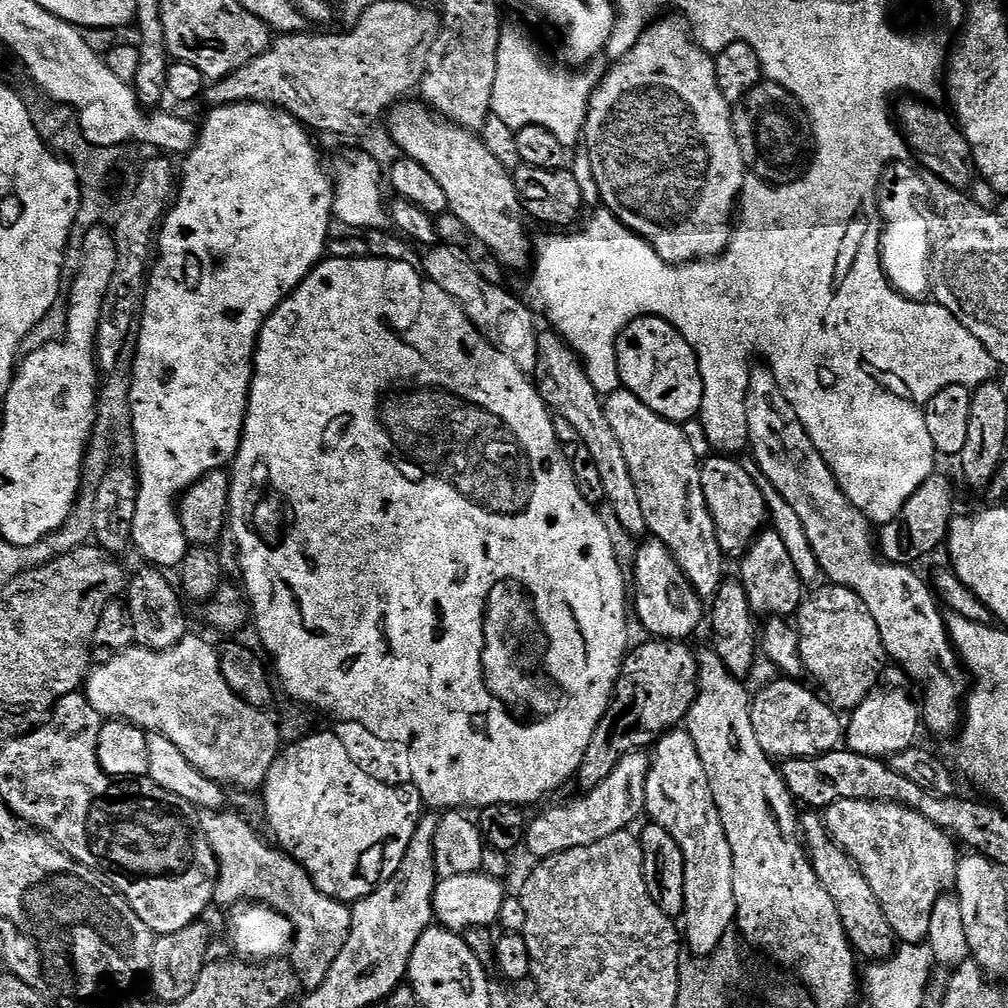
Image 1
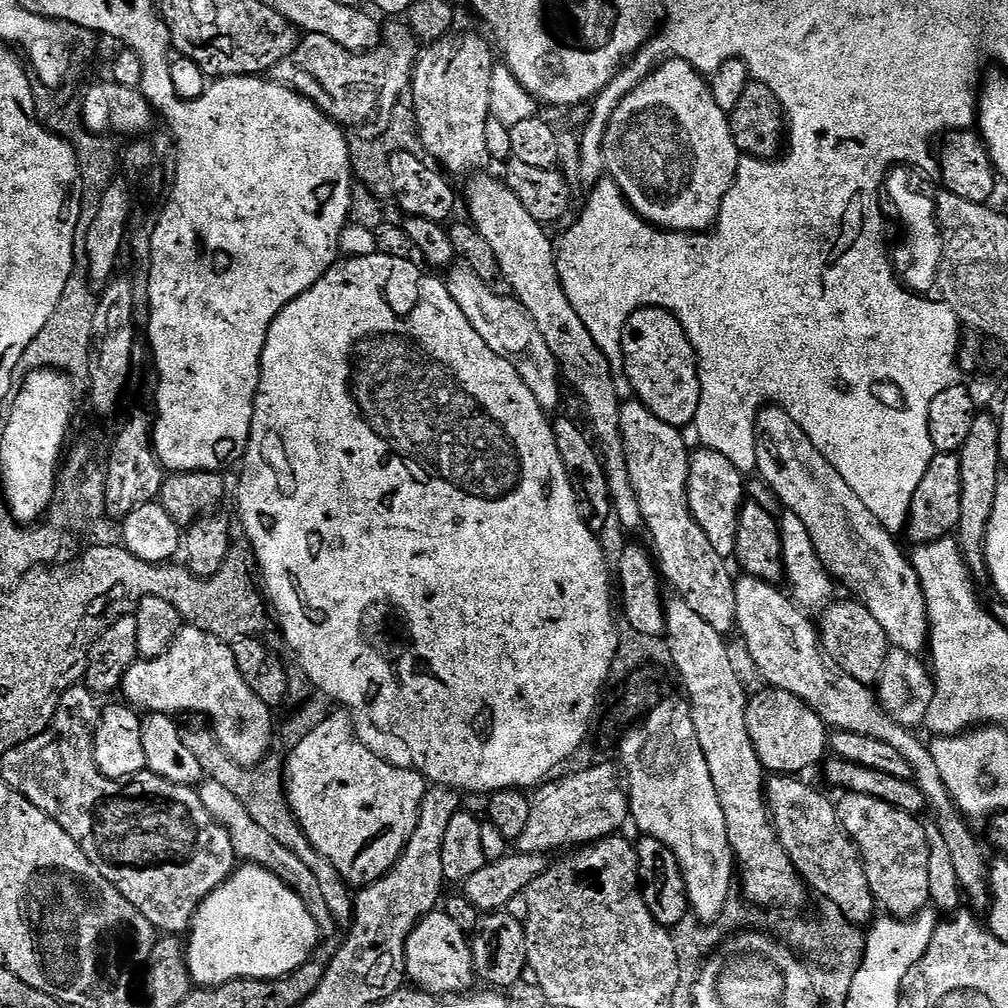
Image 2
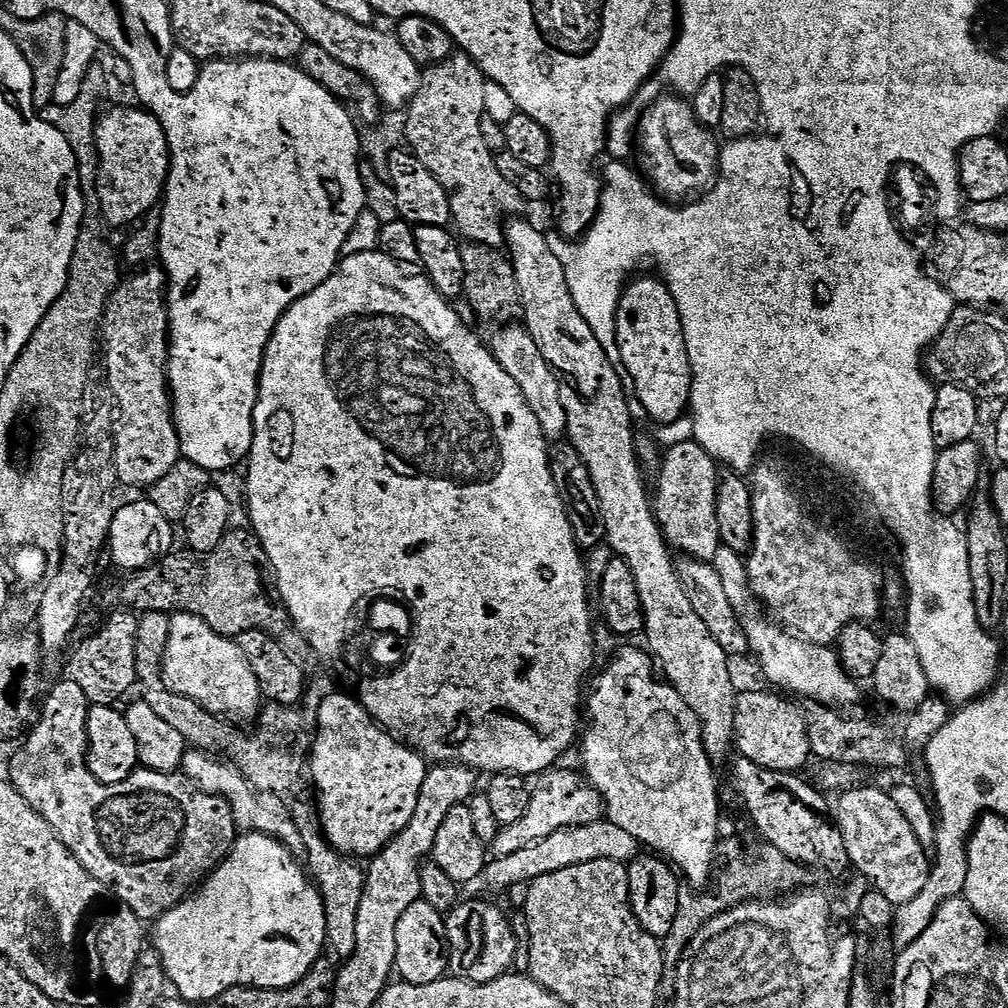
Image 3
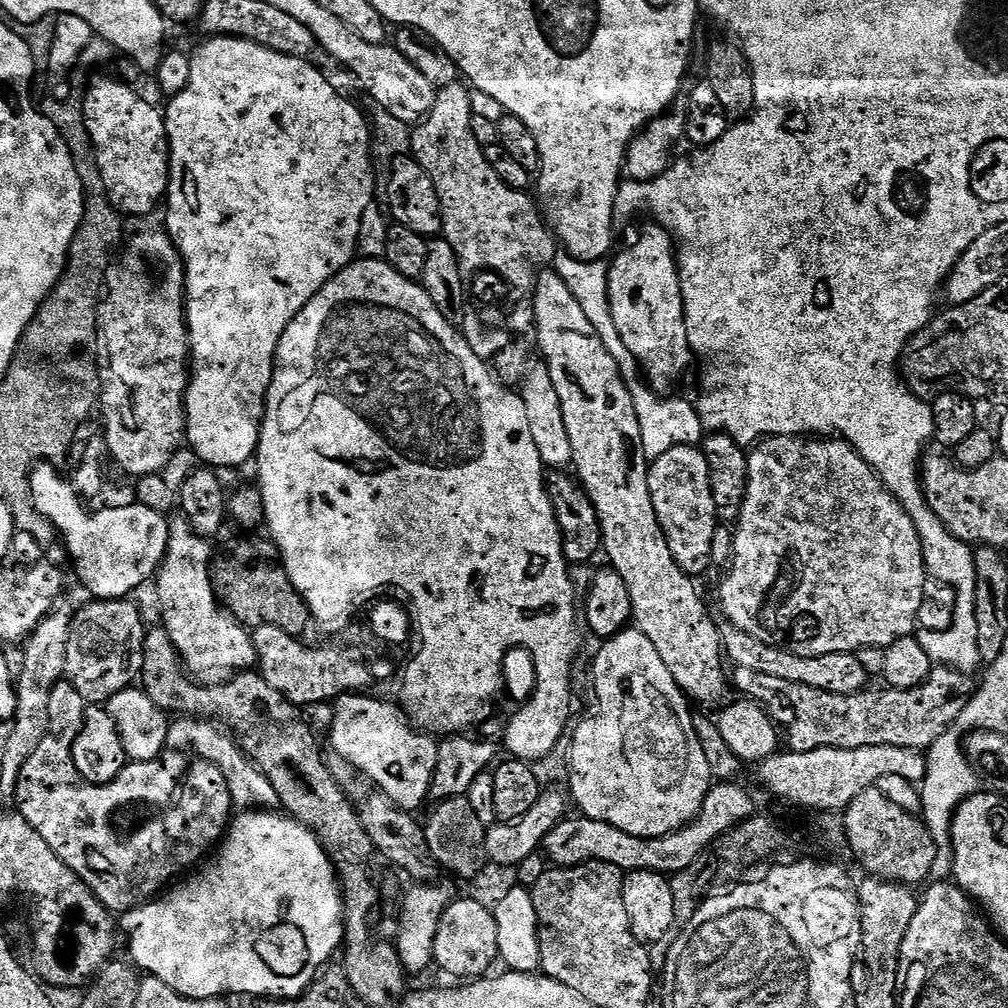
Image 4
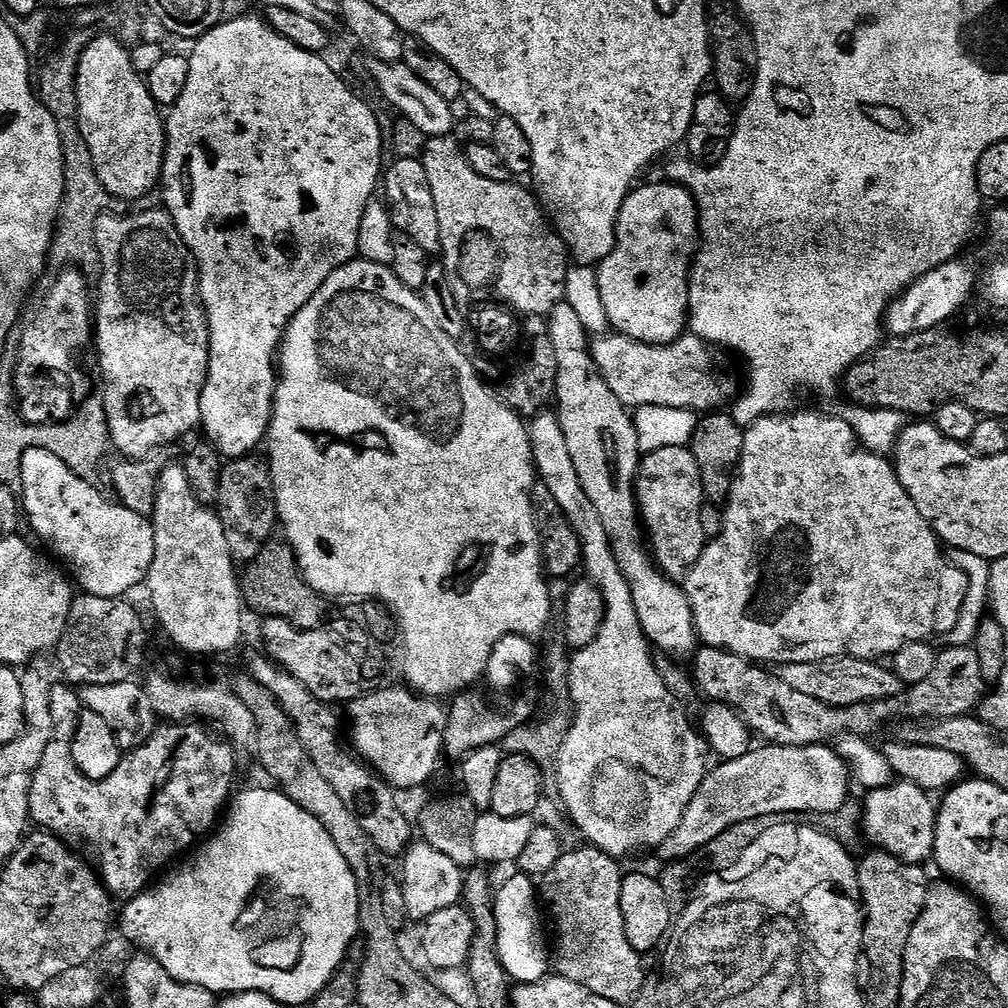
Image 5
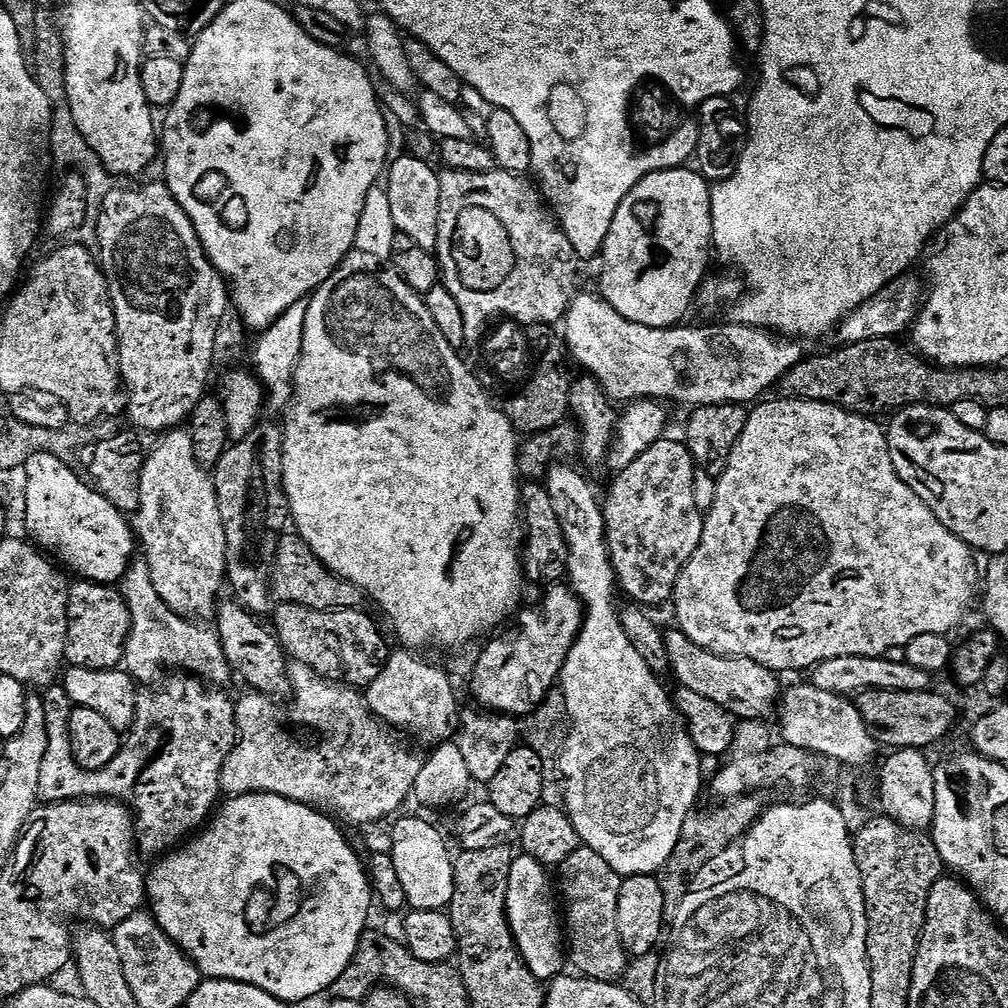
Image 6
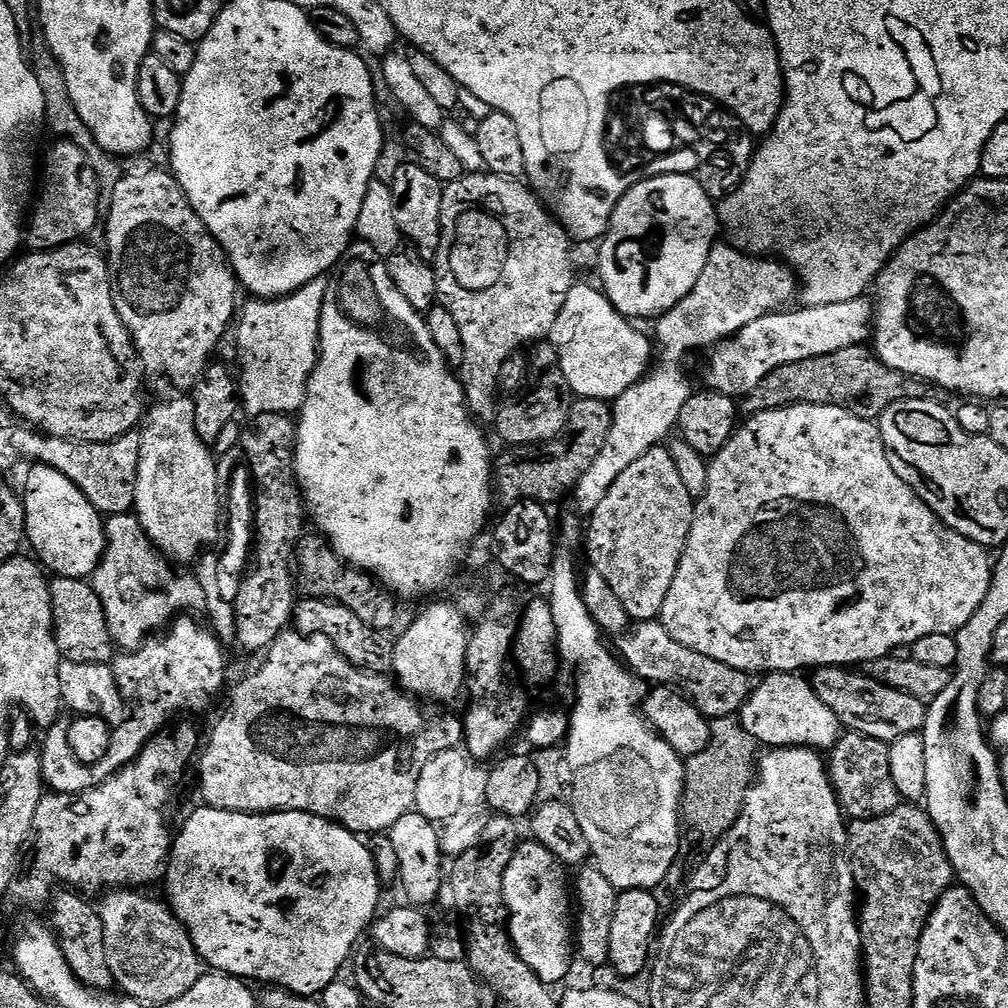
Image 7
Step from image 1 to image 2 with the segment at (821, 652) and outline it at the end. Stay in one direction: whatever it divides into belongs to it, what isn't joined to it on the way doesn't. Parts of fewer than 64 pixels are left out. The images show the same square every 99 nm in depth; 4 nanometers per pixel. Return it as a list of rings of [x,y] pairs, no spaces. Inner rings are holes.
[[[856,600],[849,601],[833,601],[821,611],[822,618],[820,622],[818,620],[821,647],[829,661],[840,671],[854,678],[855,681],[872,686],[880,679],[883,663],[890,651],[890,645],[885,636],[885,630],[866,610],[864,604]]]

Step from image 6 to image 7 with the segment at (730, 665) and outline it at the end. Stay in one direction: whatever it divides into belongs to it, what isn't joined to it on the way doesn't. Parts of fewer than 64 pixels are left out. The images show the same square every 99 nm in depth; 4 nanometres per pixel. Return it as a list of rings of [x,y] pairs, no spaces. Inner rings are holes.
[[[640,622],[635,627],[624,634],[629,636],[619,637],[618,656],[628,671],[641,680],[653,680],[651,683],[656,686],[675,686],[709,718],[735,717],[748,701],[749,673],[739,672],[737,668],[722,662],[714,662],[714,658],[706,658],[706,654],[698,654],[698,650],[690,650],[690,646],[682,646],[682,642],[674,642],[674,638],[670,638],[664,625],[659,622]]]

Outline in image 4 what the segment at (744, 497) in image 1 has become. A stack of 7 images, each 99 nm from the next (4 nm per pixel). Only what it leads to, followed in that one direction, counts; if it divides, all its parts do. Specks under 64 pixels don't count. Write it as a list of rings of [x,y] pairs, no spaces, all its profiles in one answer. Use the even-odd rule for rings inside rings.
[[[690,445],[674,446],[673,449],[667,450],[661,457],[649,463],[648,485],[650,498],[654,502],[654,514],[658,514],[658,522],[666,534],[666,542],[670,546],[670,554],[674,554],[674,562],[678,562],[678,566],[687,576],[700,578],[707,568],[713,567],[711,542],[718,525],[714,494],[710,494],[710,468],[706,466],[703,451]]]

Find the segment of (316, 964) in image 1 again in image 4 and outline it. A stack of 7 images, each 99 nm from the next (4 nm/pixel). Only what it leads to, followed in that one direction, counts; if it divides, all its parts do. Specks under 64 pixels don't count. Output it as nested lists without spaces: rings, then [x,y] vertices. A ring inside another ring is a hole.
[[[176,718],[168,725],[167,747],[191,754],[201,760],[208,760],[218,770],[222,770],[222,778],[226,778],[226,786],[230,790],[233,805],[240,810],[272,810],[279,805],[280,796],[270,786],[270,778],[262,774],[262,770],[245,754],[239,743],[223,727],[213,721],[199,718]]]

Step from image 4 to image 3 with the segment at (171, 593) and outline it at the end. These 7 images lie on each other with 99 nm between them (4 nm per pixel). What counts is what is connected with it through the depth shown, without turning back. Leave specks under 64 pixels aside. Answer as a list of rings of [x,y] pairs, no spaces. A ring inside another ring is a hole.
[[[178,612],[171,617],[168,625],[168,645],[164,655],[162,675],[165,686],[174,690],[174,694],[182,694],[186,698],[198,702],[198,706],[202,706],[218,717],[227,718],[232,722],[255,721],[261,711],[262,697],[258,678],[254,678],[254,670],[250,670],[250,662],[246,662],[235,639],[210,630],[210,626],[206,626],[206,622],[202,618],[189,612]]]

